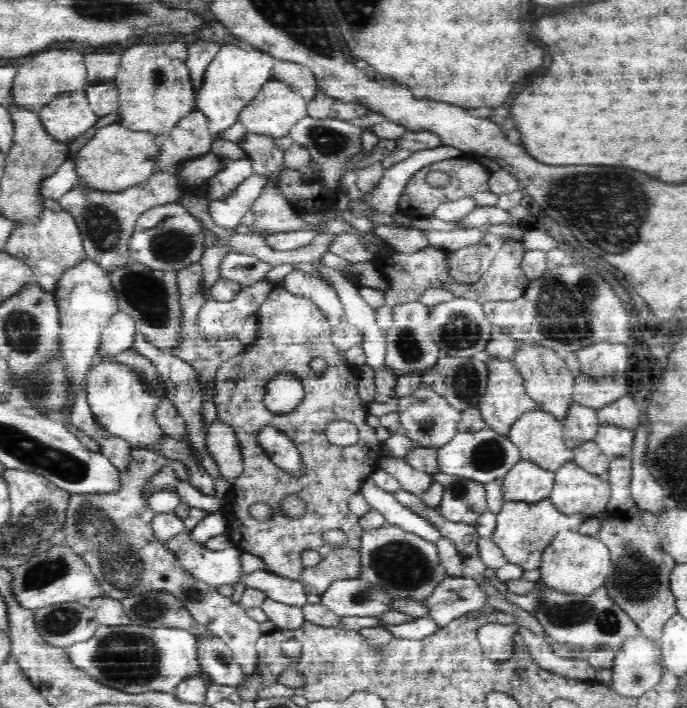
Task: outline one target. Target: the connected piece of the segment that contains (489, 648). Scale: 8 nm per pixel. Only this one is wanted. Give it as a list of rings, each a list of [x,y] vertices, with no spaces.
[[[516,617],[511,625],[490,622],[478,628],[477,640],[481,643],[484,654],[499,662],[511,655],[514,650],[514,634],[521,630],[522,625]]]

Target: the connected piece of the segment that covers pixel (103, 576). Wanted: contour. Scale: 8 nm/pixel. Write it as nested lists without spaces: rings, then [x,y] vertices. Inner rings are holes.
[[[132,450],[128,472],[121,472],[124,488],[116,494],[72,494],[65,520],[65,541],[82,553],[99,578],[106,596],[120,600],[148,589],[168,589],[184,600],[189,612],[217,634],[230,648],[232,659],[246,675],[255,673],[257,640],[262,636],[261,623],[251,618],[241,602],[218,593],[216,587],[186,572],[173,554],[154,533],[154,509],[149,505],[148,486],[162,468],[170,467],[175,476],[189,483],[184,466],[172,458],[155,456],[151,452]]]

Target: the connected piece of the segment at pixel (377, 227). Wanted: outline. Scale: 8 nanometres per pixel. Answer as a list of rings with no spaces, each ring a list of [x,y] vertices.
[[[374,224],[373,234],[379,236],[394,252],[414,254],[430,247],[430,242],[423,232],[415,229],[407,230],[402,227],[389,227],[386,224]]]

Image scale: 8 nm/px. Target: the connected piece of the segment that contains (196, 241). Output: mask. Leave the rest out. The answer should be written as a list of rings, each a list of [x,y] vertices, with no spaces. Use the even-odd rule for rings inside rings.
[[[178,200],[150,208],[138,218],[129,240],[130,254],[135,263],[150,271],[162,273],[186,271],[199,263],[208,250],[203,222]]]

